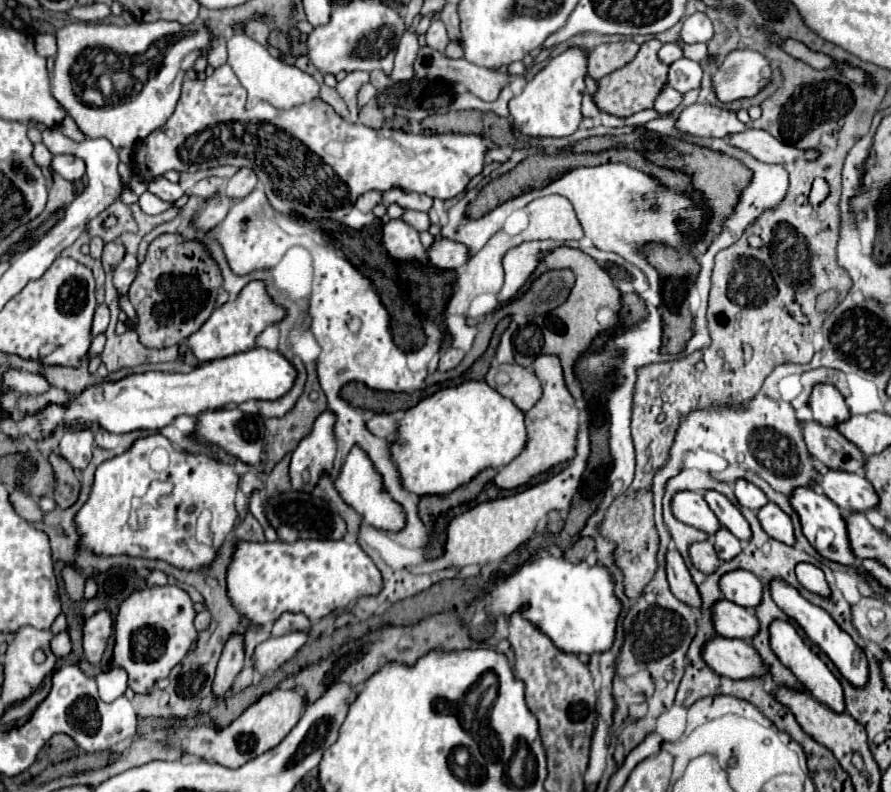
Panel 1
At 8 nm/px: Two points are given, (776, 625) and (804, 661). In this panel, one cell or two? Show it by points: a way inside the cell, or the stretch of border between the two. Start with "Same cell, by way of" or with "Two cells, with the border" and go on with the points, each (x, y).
Same cell, by way of (780, 649)

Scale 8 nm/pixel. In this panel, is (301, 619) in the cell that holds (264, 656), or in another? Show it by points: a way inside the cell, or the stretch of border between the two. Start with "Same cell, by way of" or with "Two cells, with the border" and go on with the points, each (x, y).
Two cells, with the border (271, 637), (279, 637), (284, 636), (286, 633), (289, 632), (311, 629)

